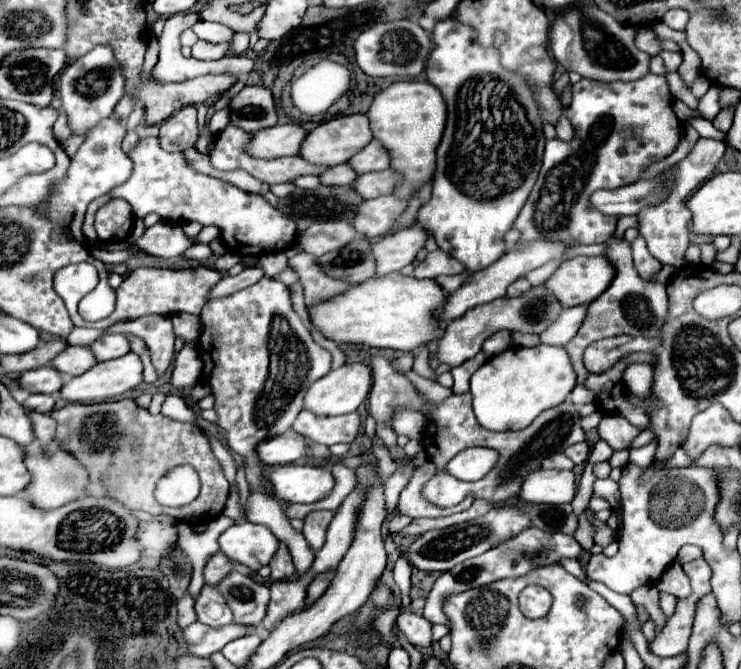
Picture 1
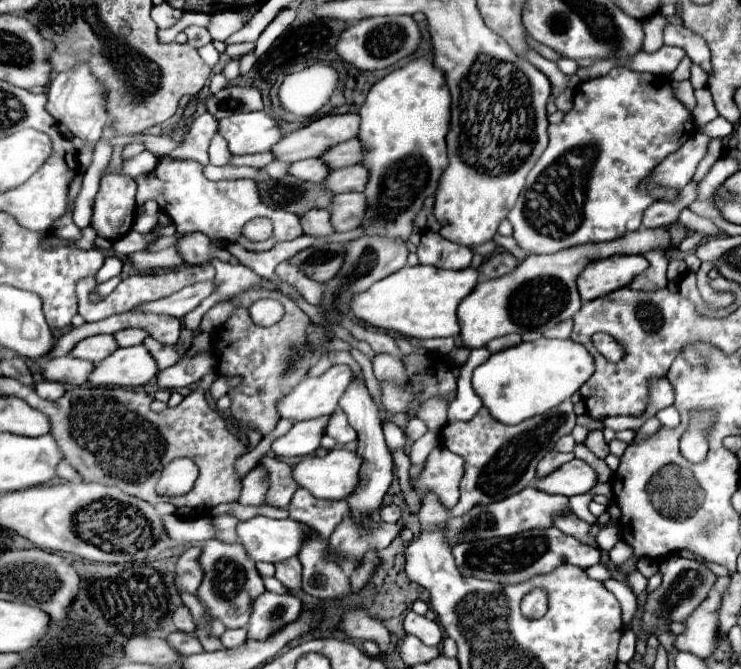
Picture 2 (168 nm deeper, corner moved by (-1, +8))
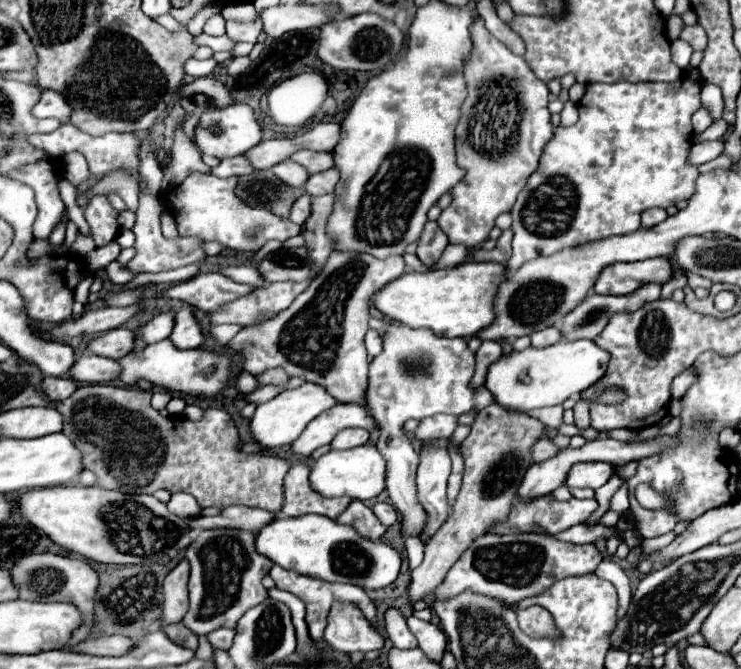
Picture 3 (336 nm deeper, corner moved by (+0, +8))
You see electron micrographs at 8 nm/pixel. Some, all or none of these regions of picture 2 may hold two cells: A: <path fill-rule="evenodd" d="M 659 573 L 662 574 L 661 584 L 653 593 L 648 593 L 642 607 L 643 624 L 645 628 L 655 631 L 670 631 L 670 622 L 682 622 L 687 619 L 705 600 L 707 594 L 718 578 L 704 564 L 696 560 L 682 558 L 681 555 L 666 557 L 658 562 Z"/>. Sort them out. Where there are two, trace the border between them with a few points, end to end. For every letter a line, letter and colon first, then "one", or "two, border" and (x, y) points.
A: one

